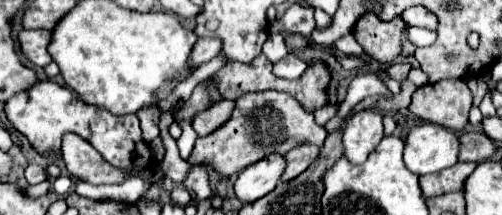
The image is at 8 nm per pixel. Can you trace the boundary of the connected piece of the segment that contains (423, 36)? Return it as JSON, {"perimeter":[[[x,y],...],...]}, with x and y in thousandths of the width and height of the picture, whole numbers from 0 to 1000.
{"perimeter":[[[817,126],[813,172],[829,219],[849,219],[849,209],[861,209],[869,191],[869,144],[841,135],[841,126]]]}

